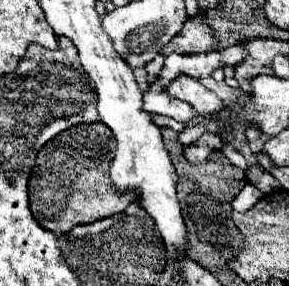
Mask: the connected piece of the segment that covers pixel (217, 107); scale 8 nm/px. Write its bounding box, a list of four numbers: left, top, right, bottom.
[166,74,224,114]

